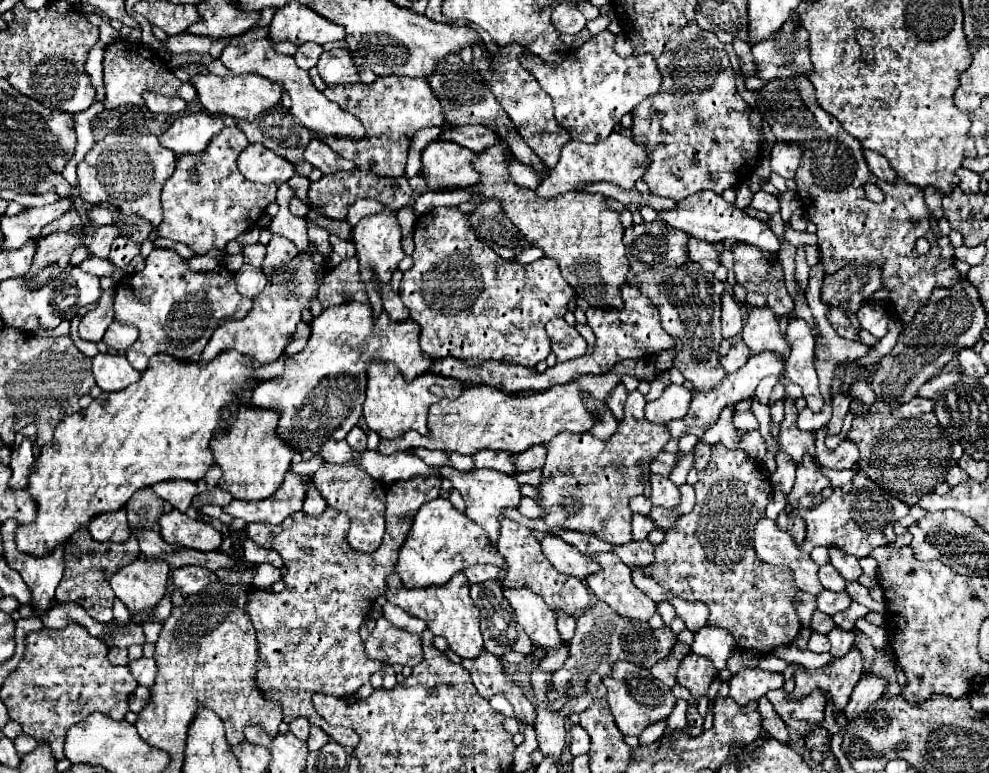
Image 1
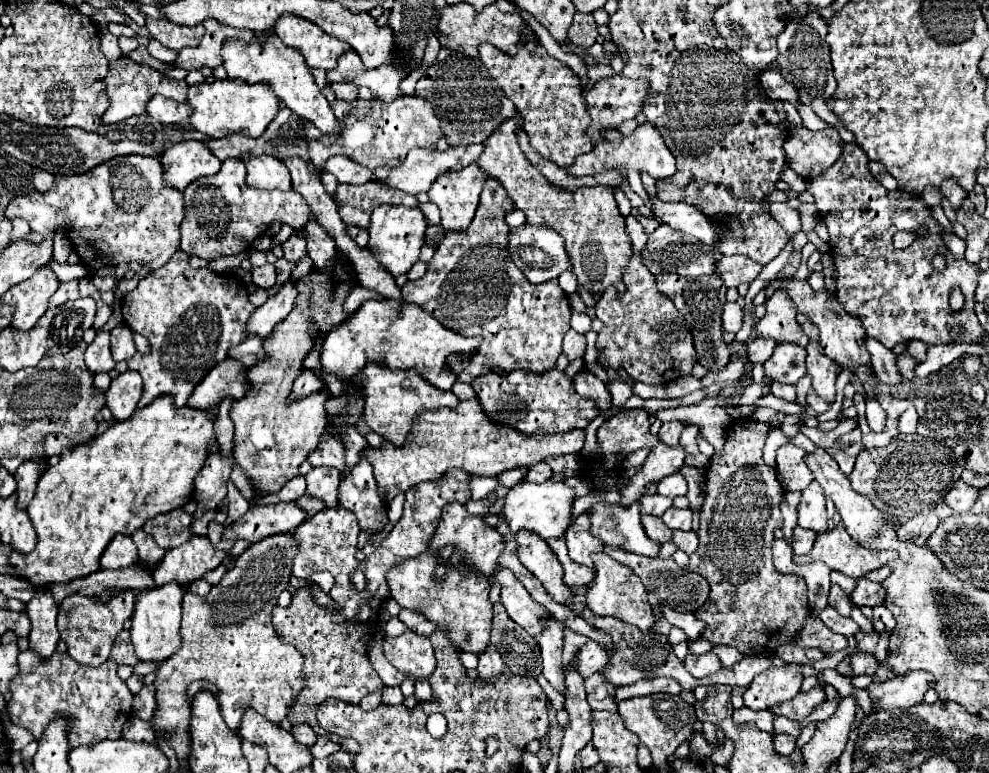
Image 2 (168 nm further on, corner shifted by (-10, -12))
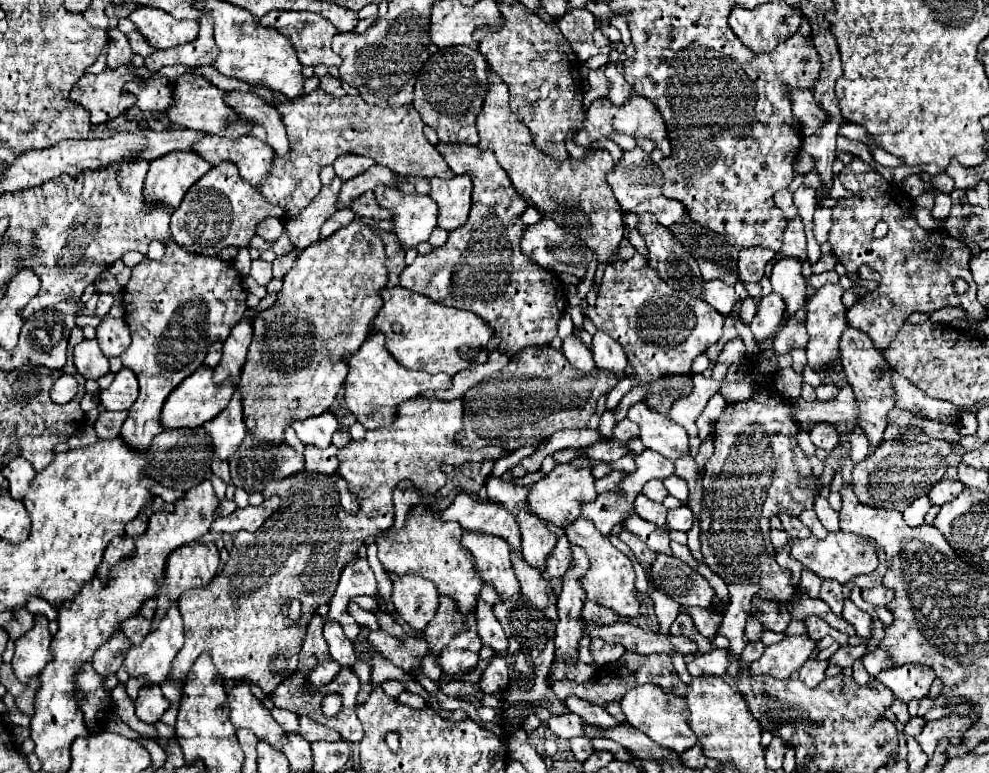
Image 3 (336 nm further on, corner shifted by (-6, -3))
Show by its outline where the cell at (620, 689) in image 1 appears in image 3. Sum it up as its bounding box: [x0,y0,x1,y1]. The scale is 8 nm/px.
[621,685,697,753]

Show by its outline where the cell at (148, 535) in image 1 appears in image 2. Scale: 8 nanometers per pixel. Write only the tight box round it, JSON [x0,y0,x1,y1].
[131,530,161,570]

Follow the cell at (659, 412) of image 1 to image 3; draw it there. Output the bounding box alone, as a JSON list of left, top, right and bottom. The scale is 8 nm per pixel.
[627,401,689,461]

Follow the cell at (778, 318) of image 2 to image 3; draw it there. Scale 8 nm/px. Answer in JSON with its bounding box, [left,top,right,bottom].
[771,257,807,319]

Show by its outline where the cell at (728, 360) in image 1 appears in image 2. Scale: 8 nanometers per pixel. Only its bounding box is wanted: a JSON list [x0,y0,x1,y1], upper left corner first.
[747,338,775,364]

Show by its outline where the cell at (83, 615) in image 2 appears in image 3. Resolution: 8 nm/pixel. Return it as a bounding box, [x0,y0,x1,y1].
[93,631,131,677]

